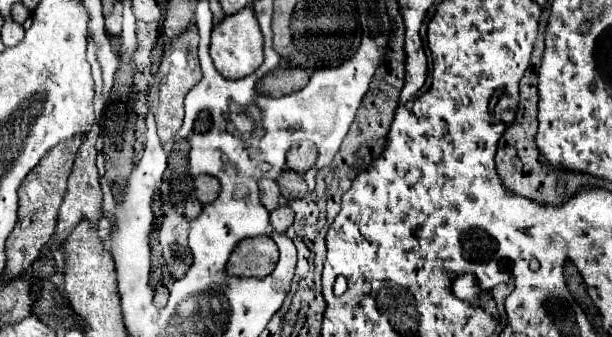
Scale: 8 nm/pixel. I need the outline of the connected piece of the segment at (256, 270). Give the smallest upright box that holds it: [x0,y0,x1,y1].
[228,236,278,276]

